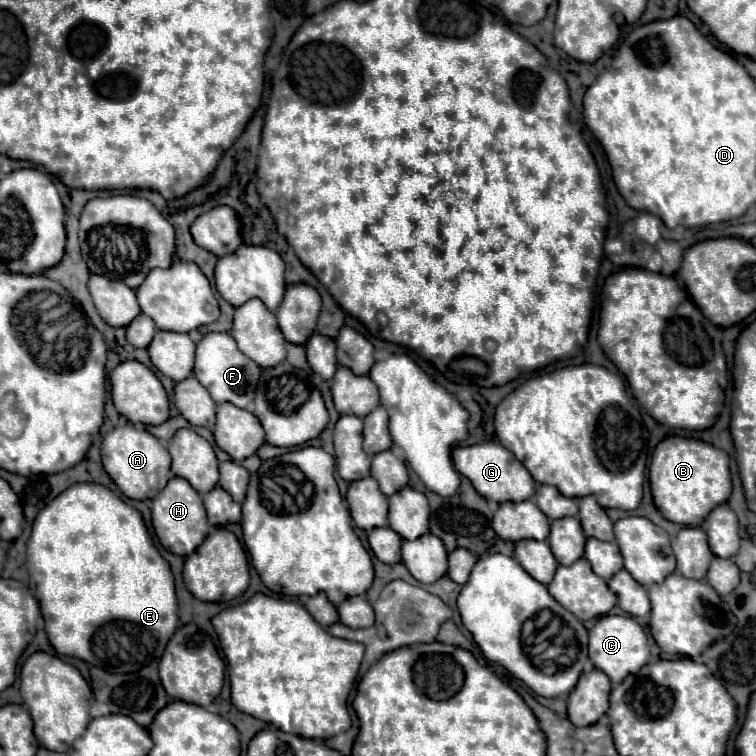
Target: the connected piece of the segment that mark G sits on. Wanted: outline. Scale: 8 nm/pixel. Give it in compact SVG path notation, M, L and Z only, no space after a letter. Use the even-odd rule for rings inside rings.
M483 441L477 445L455 447L453 449L453 463L455 463L455 469L471 481L473 489L483 499L497 501L497 503L505 503L505 501L519 503L519 501L533 497L533 493L535 493L535 481L533 481L531 473L499 441Z

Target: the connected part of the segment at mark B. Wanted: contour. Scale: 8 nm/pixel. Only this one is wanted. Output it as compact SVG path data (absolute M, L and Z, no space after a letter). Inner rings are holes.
M677 435L667 437L653 451L649 465L649 485L653 501L665 519L679 525L697 527L713 507L725 503L731 495L729 457L725 451L703 441Z

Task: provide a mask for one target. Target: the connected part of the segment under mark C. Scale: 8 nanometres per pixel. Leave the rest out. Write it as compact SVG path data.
M603 615L589 631L589 659L611 679L611 683L621 683L627 675L639 671L649 661L647 635L631 617Z

